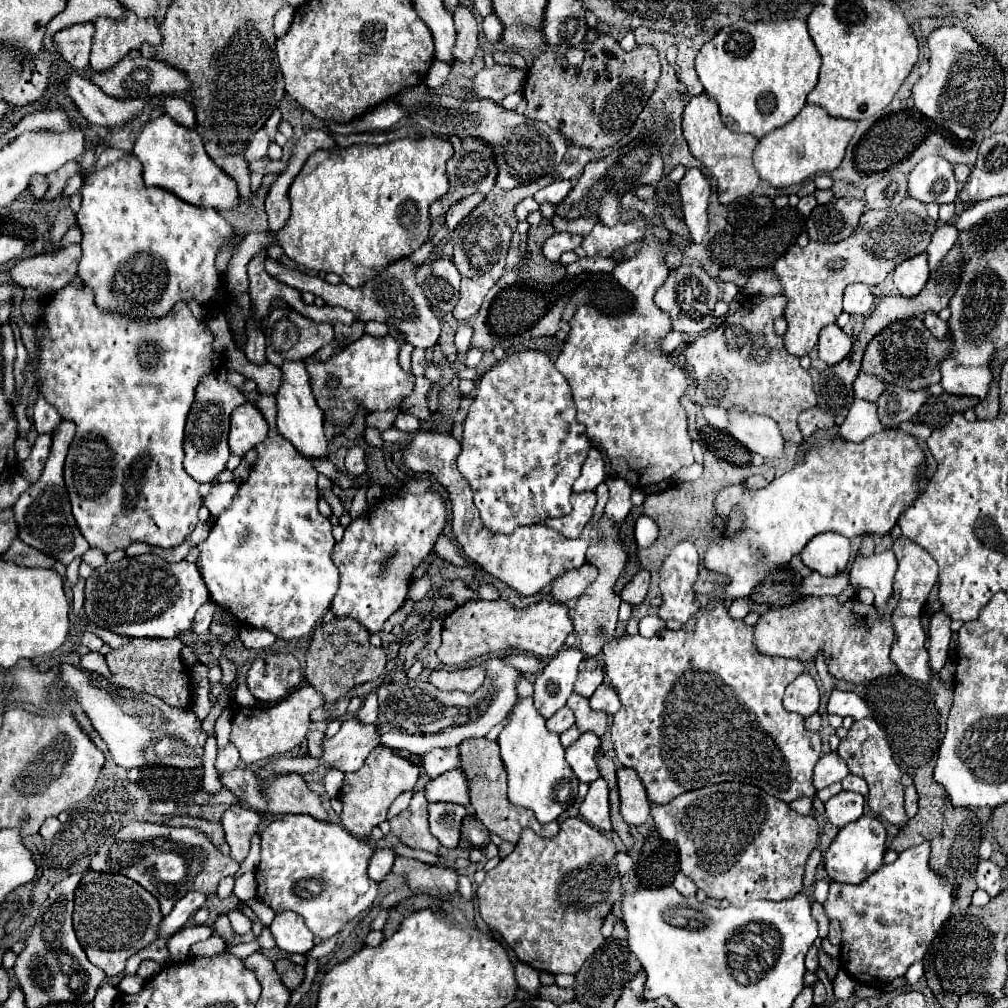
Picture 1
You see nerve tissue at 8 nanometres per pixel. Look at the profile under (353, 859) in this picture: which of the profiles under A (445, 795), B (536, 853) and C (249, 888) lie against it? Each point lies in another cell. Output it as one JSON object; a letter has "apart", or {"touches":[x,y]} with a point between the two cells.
{"A":"apart","B":"apart","C":{"touches":[257,884]}}

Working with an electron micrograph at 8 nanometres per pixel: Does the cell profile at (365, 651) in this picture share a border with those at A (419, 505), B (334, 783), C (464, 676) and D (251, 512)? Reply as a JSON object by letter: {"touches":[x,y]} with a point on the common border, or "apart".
{"A":{"touches":[355,620]},"B":"apart","C":"apart","D":{"touches":[316,626]}}

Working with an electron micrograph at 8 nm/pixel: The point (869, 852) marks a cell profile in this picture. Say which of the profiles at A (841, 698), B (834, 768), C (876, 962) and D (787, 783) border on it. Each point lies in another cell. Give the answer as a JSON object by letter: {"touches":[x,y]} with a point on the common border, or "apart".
{"A":"apart","B":"apart","C":{"touches":[857,883]},"D":"apart"}

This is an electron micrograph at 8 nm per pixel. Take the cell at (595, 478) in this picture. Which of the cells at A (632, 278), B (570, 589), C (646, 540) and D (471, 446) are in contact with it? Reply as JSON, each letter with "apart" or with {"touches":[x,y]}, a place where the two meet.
{"A":{"touches":[604,457]},"B":"apart","C":"apart","D":{"touches":[580,469]}}

